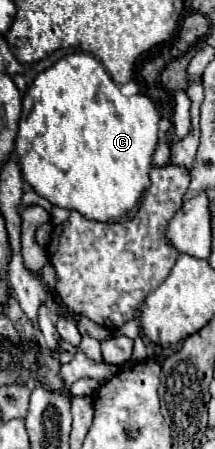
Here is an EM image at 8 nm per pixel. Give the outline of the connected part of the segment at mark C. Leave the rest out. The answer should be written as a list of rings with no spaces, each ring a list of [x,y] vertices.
[[[90,54],[64,56],[56,66],[38,74],[24,96],[16,138],[16,152],[22,158],[22,174],[34,190],[54,206],[78,210],[82,216],[106,224],[120,222],[136,210],[144,190],[148,188],[152,154],[160,140],[158,122],[158,106],[144,94],[124,96],[98,58]]]

